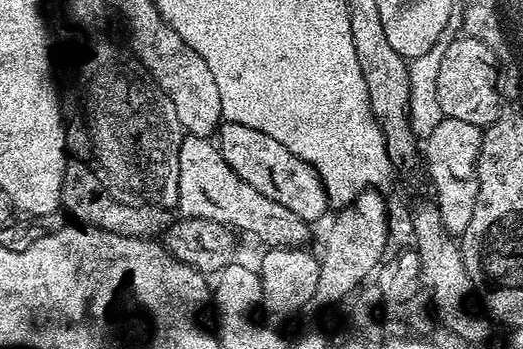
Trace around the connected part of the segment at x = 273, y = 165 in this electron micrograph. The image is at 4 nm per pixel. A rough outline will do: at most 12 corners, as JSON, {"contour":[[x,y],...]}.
{"contour":[[221,122],[218,152],[256,193],[311,225],[322,178],[280,141]]}

